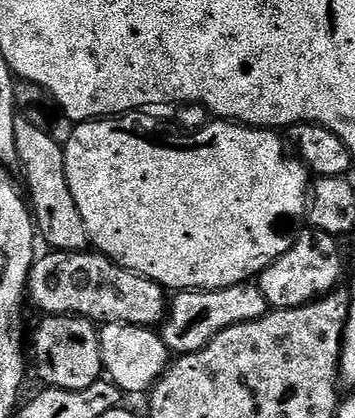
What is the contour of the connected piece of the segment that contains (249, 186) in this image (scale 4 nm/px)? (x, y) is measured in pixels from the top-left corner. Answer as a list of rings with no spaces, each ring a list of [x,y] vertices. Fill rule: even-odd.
[[[130,113],[108,119],[94,119],[88,123],[76,124],[71,141],[63,144],[67,165],[67,185],[71,185],[71,197],[79,205],[83,225],[87,225],[90,244],[100,254],[126,267],[137,275],[155,281],[161,287],[174,292],[218,291],[224,287],[234,287],[240,283],[256,280],[283,253],[287,253],[297,241],[307,223],[307,212],[311,202],[311,172],[300,159],[285,156],[287,143],[280,139],[278,132],[264,127],[247,127],[232,121],[213,121],[210,127],[188,135],[185,131],[169,131],[165,123],[160,123],[153,113]]]

